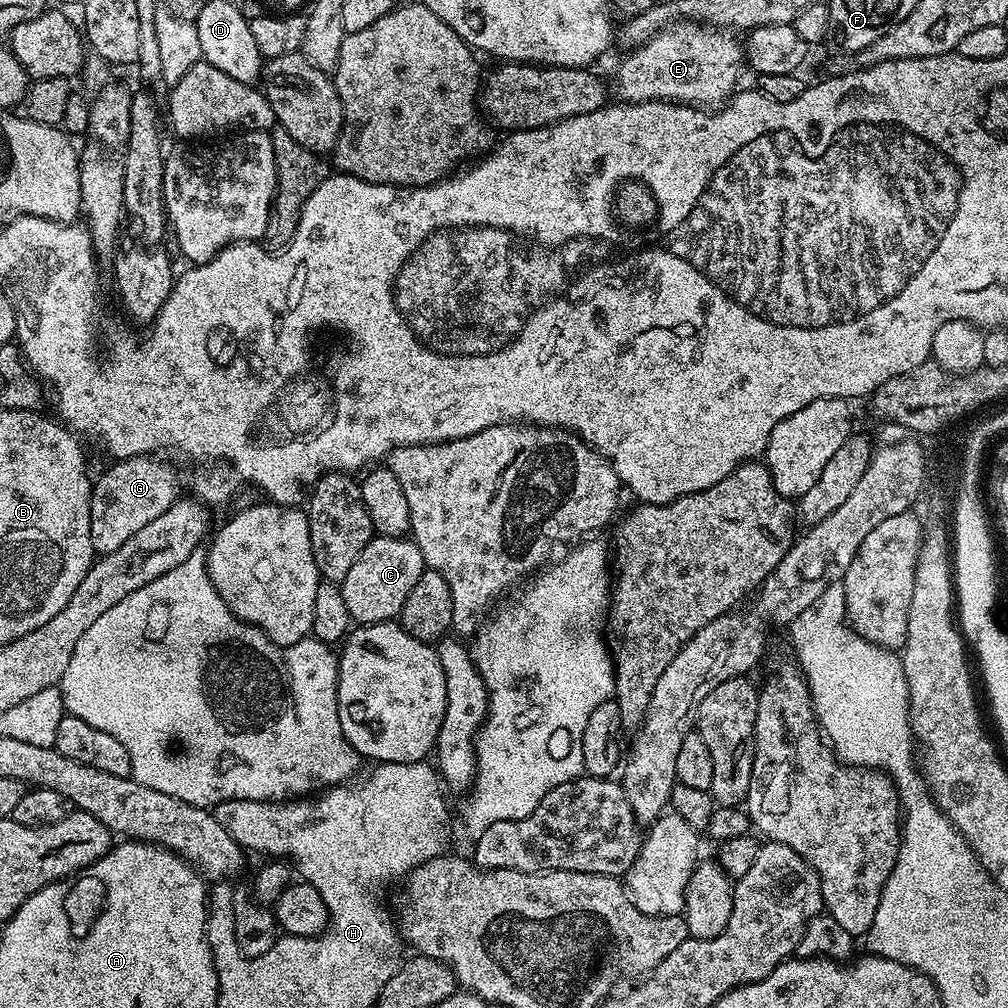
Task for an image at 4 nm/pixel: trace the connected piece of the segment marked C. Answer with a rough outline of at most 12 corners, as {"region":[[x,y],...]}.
{"region":[[373,535],[339,581],[357,625],[395,621],[425,567]]}

